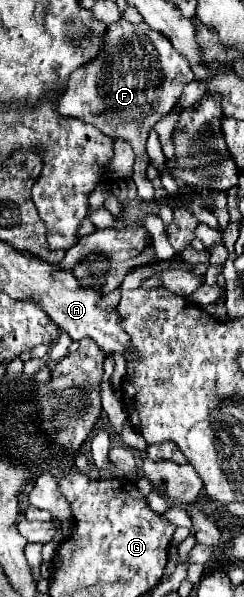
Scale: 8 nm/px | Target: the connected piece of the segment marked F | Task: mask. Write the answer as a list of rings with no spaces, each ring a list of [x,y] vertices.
[[[125,19],[109,25],[105,47],[99,55],[69,77],[57,113],[63,117],[81,117],[111,139],[125,139],[135,151],[133,181],[139,197],[149,201],[153,197],[153,185],[147,179],[147,163],[143,163],[147,161],[145,141],[149,129],[173,109],[183,87],[195,79],[193,71],[165,35],[149,29],[145,23],[133,25]]]

